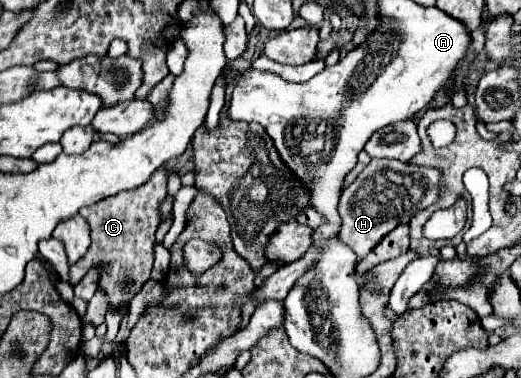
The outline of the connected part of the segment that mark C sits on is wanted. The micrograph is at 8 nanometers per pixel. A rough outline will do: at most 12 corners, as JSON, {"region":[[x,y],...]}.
{"region":[[165,167],[133,191],[79,213],[91,247],[75,285],[105,263],[111,307],[129,305],[151,273]]}

